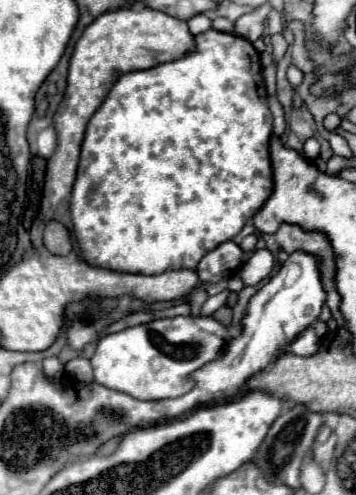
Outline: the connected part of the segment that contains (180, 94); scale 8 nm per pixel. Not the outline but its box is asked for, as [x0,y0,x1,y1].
[70,31,272,273]

